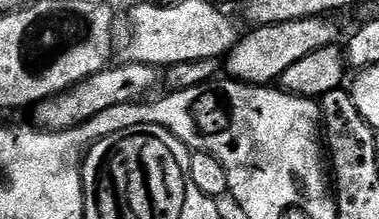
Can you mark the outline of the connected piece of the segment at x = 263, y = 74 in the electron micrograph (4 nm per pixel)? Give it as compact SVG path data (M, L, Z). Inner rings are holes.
M330 17L317 19L301 19L288 21L280 25L255 27L247 30L239 38L238 44L233 47L224 59L224 71L227 71L231 80L251 85L270 85L281 80L284 69L296 65L300 57L308 57L316 49L324 49L335 42L338 27Z

